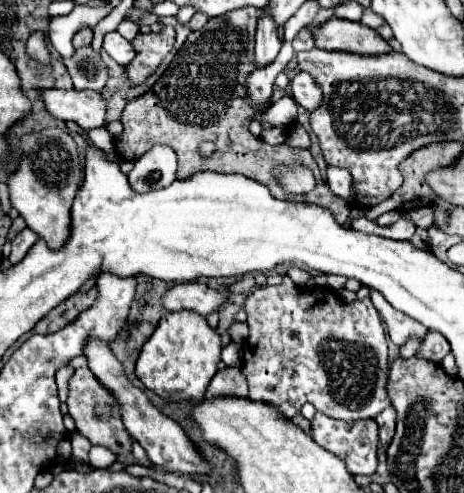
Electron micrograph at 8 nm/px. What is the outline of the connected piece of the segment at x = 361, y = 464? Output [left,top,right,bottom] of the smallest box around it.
[312,413,378,475]

